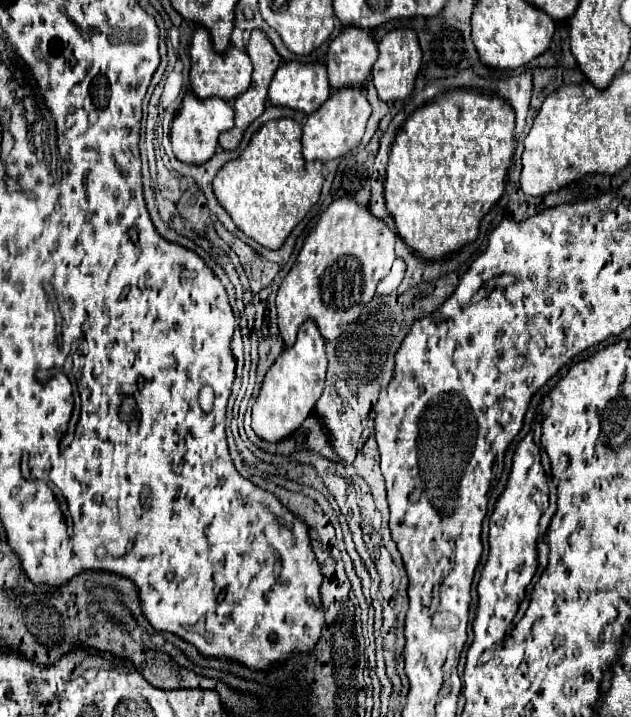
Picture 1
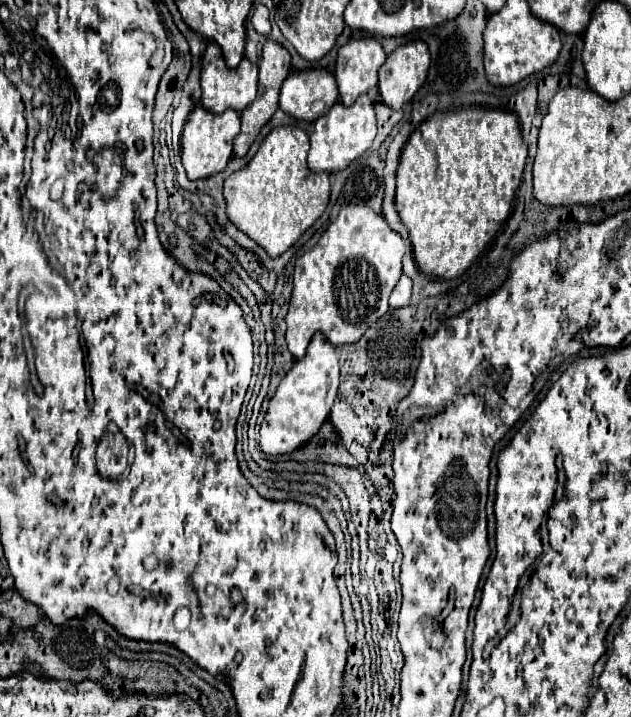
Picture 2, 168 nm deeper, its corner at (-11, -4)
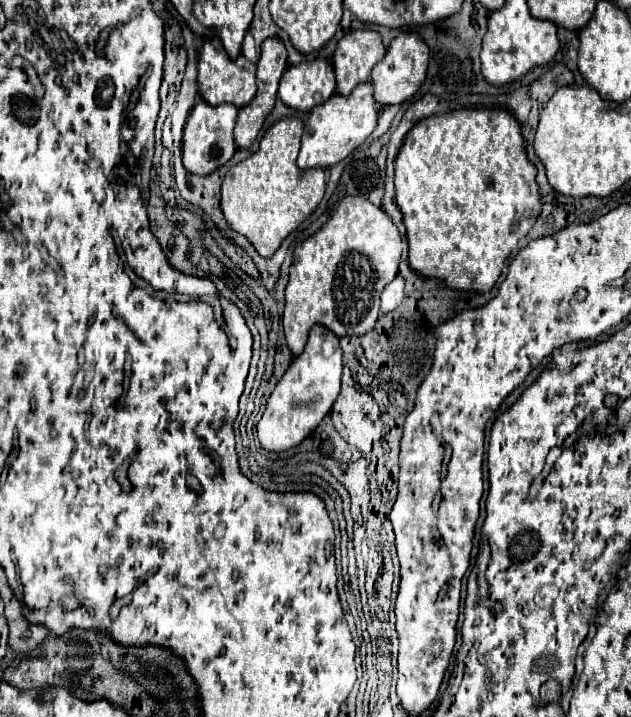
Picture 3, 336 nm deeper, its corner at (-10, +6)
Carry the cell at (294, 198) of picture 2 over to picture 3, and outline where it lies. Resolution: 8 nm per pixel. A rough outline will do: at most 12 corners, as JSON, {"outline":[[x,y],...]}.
{"outline":[[278,119],[222,183],[222,211],[262,257],[318,207],[304,125]]}

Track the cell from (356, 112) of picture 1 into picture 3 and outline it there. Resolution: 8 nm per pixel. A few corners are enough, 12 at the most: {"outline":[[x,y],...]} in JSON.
{"outline":[[370,81],[310,111],[298,167],[332,167],[370,137]]}

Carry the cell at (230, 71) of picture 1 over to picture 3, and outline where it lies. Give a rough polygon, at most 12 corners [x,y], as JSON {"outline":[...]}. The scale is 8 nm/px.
{"outline":[[218,37],[204,43],[198,89],[210,105],[248,105],[256,65],[232,61]]}

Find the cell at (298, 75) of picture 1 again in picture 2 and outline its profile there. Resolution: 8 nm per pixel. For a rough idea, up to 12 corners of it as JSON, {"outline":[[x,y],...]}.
{"outline":[[327,69],[291,71],[279,107],[315,121],[339,99]]}

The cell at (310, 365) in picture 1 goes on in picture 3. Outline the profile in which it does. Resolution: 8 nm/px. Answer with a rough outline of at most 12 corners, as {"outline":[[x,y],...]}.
{"outline":[[314,325],[256,425],[266,451],[308,437],[340,393],[342,349]]}

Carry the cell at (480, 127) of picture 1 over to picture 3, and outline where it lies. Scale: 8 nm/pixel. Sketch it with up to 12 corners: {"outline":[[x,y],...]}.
{"outline":[[510,111],[414,125],[408,263],[490,291],[540,215]]}

